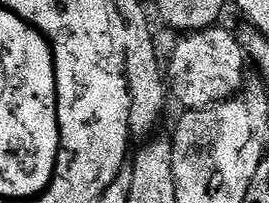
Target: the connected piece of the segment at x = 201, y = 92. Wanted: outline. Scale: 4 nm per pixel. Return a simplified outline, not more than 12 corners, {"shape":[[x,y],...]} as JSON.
{"shape":[[185,36],[167,68],[171,96],[202,111],[241,90],[239,38]]}

